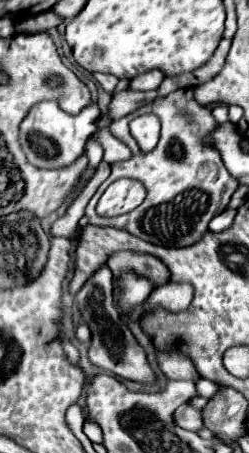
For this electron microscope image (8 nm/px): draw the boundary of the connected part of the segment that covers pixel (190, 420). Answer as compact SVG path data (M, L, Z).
M189 403L179 407L179 412L174 413L174 421L176 425L183 427L183 429L189 429L189 431L199 431L203 427L201 411Z

